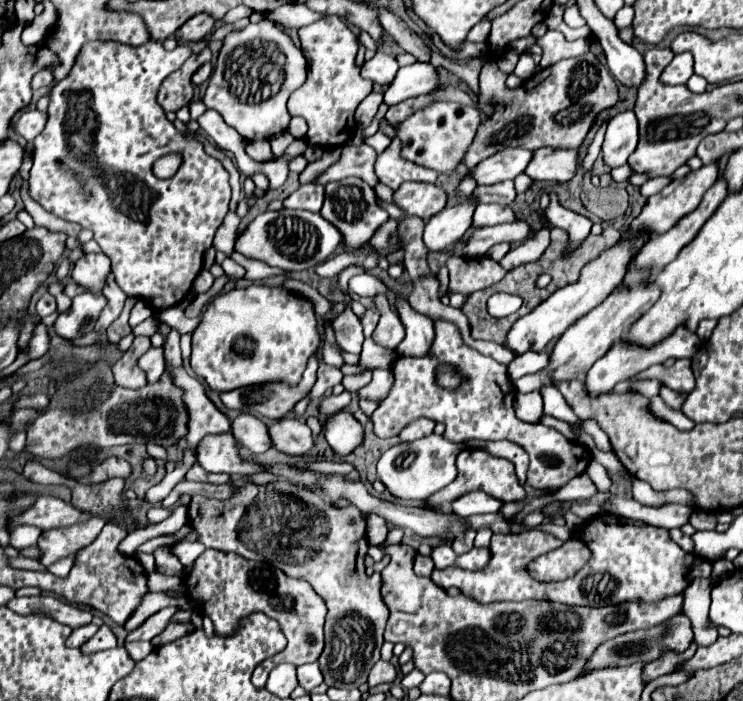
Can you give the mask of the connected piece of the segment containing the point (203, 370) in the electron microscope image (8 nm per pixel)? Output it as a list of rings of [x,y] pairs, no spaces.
[[[248,286],[248,288],[234,288],[226,294],[218,294],[208,308],[202,312],[200,324],[192,334],[192,356],[190,364],[196,376],[204,378],[206,384],[216,392],[226,392],[250,384],[264,384],[264,382],[286,382],[296,384],[300,382],[308,358],[318,350],[320,336],[316,332],[316,316],[312,302],[304,300],[302,296],[288,292],[282,286]]]

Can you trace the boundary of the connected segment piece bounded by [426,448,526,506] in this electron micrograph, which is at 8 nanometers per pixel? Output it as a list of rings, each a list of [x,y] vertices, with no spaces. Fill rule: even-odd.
[[[464,448],[460,452],[460,456],[456,458],[456,466],[458,466],[458,478],[448,486],[442,488],[440,492],[436,492],[432,498],[426,500],[426,504],[440,504],[440,506],[448,506],[452,500],[464,496],[464,492],[470,490],[484,490],[486,494],[500,498],[502,502],[512,502],[512,500],[522,500],[526,496],[524,486],[520,486],[516,472],[514,472],[514,464],[504,460],[504,458],[494,458],[490,454],[486,454],[484,450],[478,448]]]

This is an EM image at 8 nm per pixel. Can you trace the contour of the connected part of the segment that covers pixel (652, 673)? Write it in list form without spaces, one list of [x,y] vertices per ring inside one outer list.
[[[692,641],[684,654],[676,654],[676,652],[666,651],[657,660],[651,662],[644,668],[644,680],[654,680],[658,676],[672,674],[679,666],[681,666],[686,658],[690,658],[697,650],[695,641]]]

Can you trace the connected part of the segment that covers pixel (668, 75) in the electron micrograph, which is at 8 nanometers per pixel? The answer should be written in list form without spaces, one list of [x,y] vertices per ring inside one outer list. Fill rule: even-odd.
[[[690,52],[675,55],[672,62],[663,70],[660,81],[666,85],[686,84],[694,74],[694,59]]]

